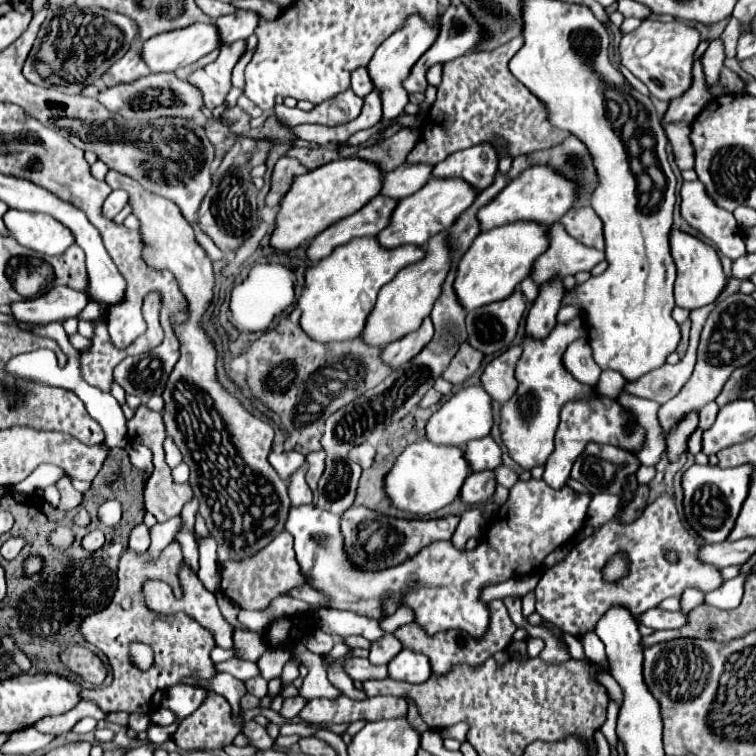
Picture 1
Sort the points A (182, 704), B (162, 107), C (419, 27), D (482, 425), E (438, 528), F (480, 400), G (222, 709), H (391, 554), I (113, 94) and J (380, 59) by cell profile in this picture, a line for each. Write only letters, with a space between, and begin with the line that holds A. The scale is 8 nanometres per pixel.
A
B I
C J
D F
E H
G

